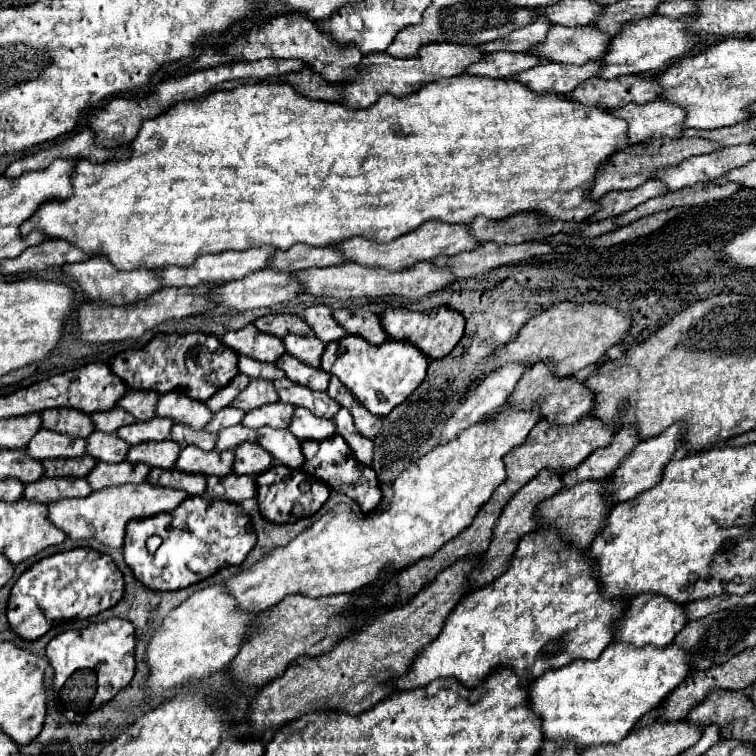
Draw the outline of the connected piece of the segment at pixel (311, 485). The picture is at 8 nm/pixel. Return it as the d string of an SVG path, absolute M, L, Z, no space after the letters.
M274 465L268 471L264 471L262 475L258 475L256 485L258 485L260 513L272 523L288 523L290 509L294 503L302 503L306 515L310 517L326 503L326 499L330 495L330 489L324 483L320 483L320 479L312 479L312 475L308 475L304 469L292 471L290 467L280 467L280 465Z

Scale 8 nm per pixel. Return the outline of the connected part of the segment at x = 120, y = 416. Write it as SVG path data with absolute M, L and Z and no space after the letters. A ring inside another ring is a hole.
M114 407L114 409L108 409L108 411L100 411L100 413L92 413L90 419L94 421L96 429L104 431L104 433L114 433L120 427L132 425L136 421L134 415L130 415L128 411L124 411L120 407Z

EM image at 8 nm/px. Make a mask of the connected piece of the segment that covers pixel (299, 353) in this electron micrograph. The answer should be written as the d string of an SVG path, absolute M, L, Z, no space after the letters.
M286 335L284 339L284 345L286 345L286 351L298 359L302 359L304 363L312 365L312 367L320 367L320 357L326 349L324 343L320 343L320 339L316 339L314 335L306 335L306 337L300 337L300 335Z

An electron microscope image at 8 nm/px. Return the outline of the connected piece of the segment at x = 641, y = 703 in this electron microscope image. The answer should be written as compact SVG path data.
M610 643L596 661L572 661L560 669L546 671L530 687L532 709L542 717L546 739L576 741L580 747L620 743L642 715L650 713L690 675L688 651L670 643L668 647L628 647Z

